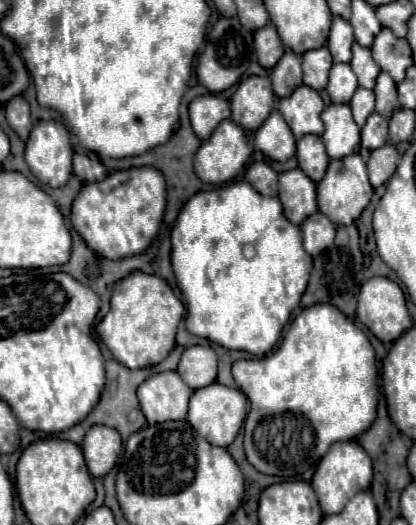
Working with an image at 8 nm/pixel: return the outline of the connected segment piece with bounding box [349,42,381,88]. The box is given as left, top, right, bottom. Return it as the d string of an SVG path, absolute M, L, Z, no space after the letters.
M357 42L353 44L353 58L351 58L351 68L355 70L355 76L359 80L359 86L363 88L373 88L375 78L381 72L377 62L371 58L371 50L365 46L359 46Z

